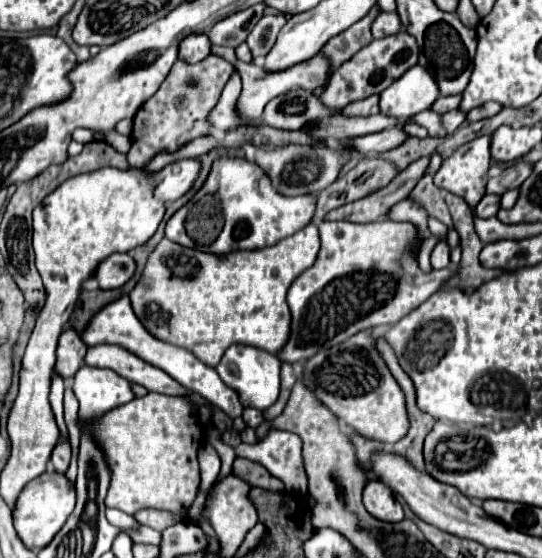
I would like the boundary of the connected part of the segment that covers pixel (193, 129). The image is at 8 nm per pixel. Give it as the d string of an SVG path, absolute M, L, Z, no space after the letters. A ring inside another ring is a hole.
M214 55L196 65L188 65L182 61L174 63L170 75L164 79L160 89L134 115L130 133L132 147L126 155L130 167L144 167L162 151L178 151L198 137L212 135L212 123L208 121L208 115L216 107L222 87L232 73L234 67L226 59ZM186 79L198 79L198 87L186 87Z

